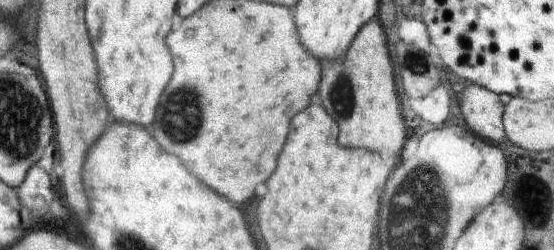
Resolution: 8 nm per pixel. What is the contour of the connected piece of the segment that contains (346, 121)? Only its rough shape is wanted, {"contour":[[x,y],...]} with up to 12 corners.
{"contour":[[378,18],[316,98],[339,146],[398,160],[409,135]]}

